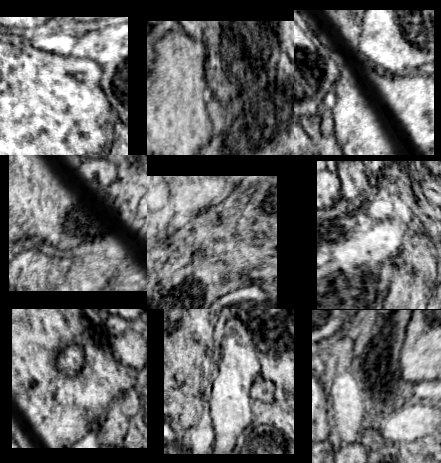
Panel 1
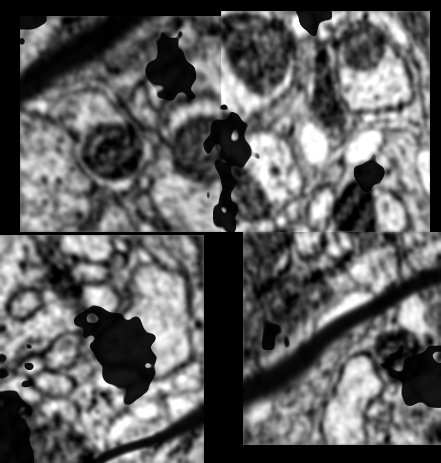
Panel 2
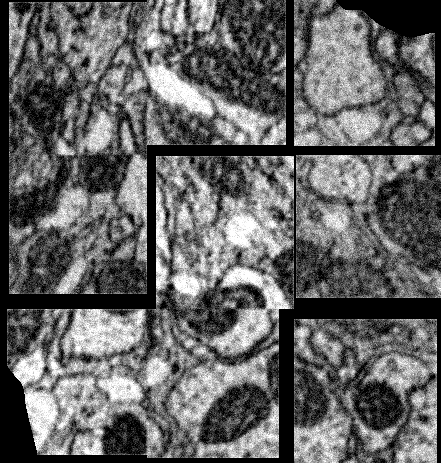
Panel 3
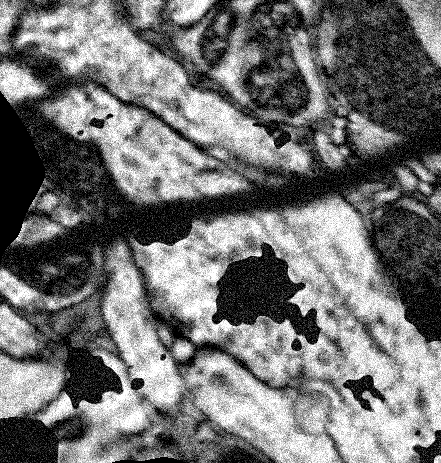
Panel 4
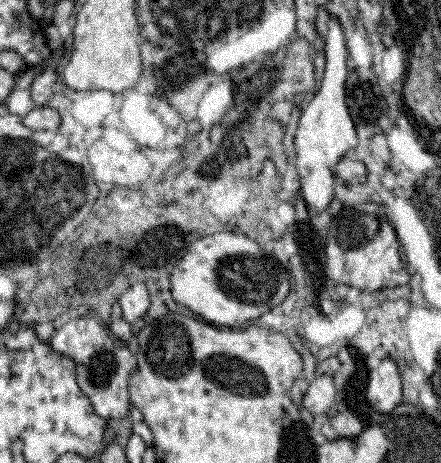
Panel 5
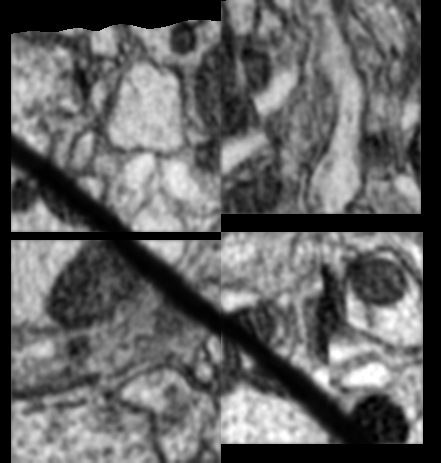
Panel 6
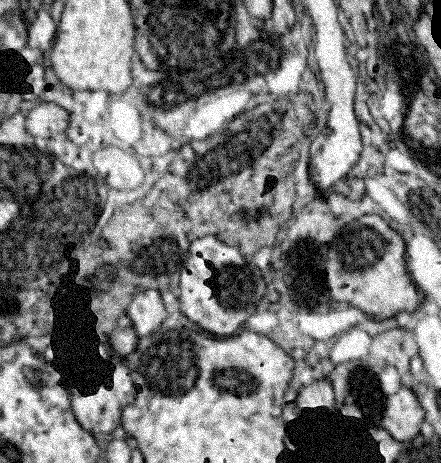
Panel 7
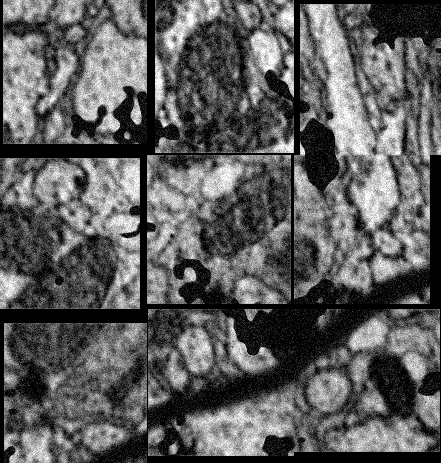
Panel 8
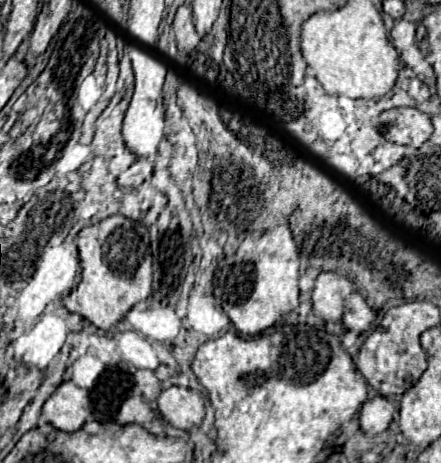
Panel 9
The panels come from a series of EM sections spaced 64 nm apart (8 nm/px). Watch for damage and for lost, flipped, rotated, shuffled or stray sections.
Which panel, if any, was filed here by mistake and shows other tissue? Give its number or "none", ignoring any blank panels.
4

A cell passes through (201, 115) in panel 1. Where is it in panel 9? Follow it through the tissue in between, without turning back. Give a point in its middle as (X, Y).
(353, 60)

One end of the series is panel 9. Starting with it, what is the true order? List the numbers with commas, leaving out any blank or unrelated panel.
9, 8, 7, 6, 5, 3, 2, 1

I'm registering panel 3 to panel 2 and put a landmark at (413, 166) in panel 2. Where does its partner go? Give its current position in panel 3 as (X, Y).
(57, 416)

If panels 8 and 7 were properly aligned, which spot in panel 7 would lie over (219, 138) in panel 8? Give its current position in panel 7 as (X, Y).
(197, 80)

